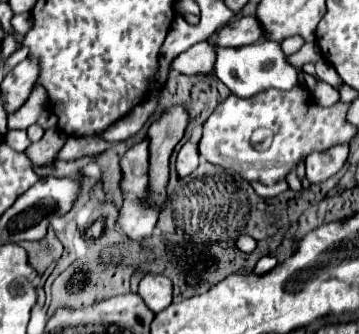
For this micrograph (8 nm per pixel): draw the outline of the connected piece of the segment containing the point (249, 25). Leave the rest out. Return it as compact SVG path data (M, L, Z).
M238 17L216 31L214 43L218 47L242 47L256 43L262 37L262 29L254 17Z

